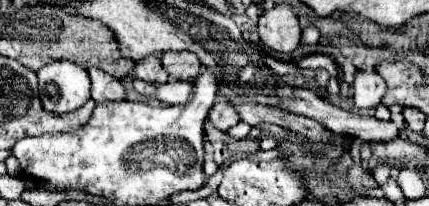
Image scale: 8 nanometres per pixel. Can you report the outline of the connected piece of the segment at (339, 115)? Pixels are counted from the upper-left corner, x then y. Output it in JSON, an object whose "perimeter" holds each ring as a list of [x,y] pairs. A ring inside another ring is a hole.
{"perimeter":[[[294,87],[294,95],[290,99],[282,99],[282,109],[290,111],[290,113],[296,113],[296,115],[306,115],[306,117],[312,117],[314,121],[320,121],[324,127],[328,127],[332,133],[344,133],[344,135],[352,135],[360,141],[368,141],[368,143],[380,143],[380,141],[394,141],[400,137],[400,129],[396,127],[394,121],[382,121],[382,119],[376,119],[376,117],[366,117],[366,115],[360,115],[360,113],[350,113],[350,111],[344,111],[332,103],[328,103],[326,99],[318,97],[314,91],[310,89],[300,89],[300,87]]]}

